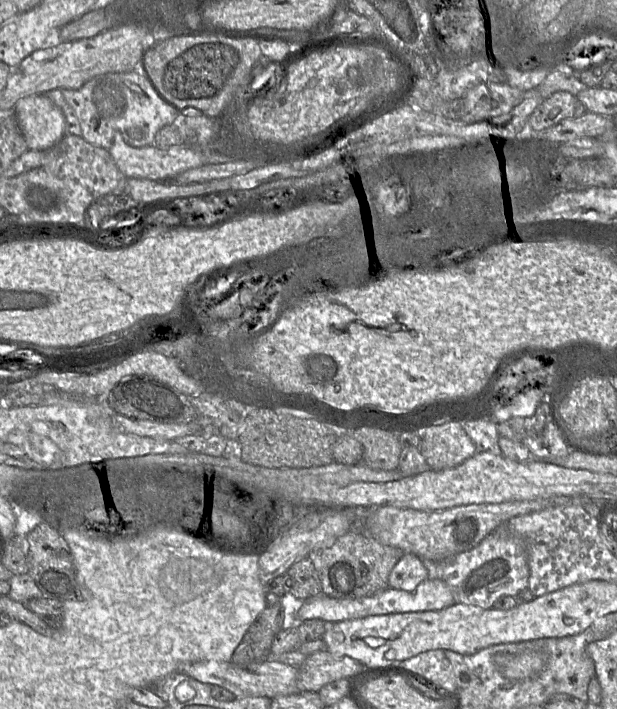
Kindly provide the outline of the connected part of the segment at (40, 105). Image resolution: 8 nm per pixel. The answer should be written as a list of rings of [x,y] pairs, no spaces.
[[[45,94],[23,97],[13,110],[30,150],[49,149],[66,134],[62,111]]]

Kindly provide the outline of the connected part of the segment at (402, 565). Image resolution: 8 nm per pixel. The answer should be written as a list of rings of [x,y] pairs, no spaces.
[[[404,553],[389,575],[388,586],[399,590],[413,591],[429,577],[430,567],[427,567],[420,557]]]

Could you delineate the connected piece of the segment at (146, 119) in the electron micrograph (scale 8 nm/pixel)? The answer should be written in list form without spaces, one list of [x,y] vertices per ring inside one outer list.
[[[137,71],[103,74],[79,89],[61,89],[61,93],[76,113],[81,137],[93,146],[107,150],[113,144],[152,145],[157,132],[179,116],[179,110],[160,96],[147,75]]]

